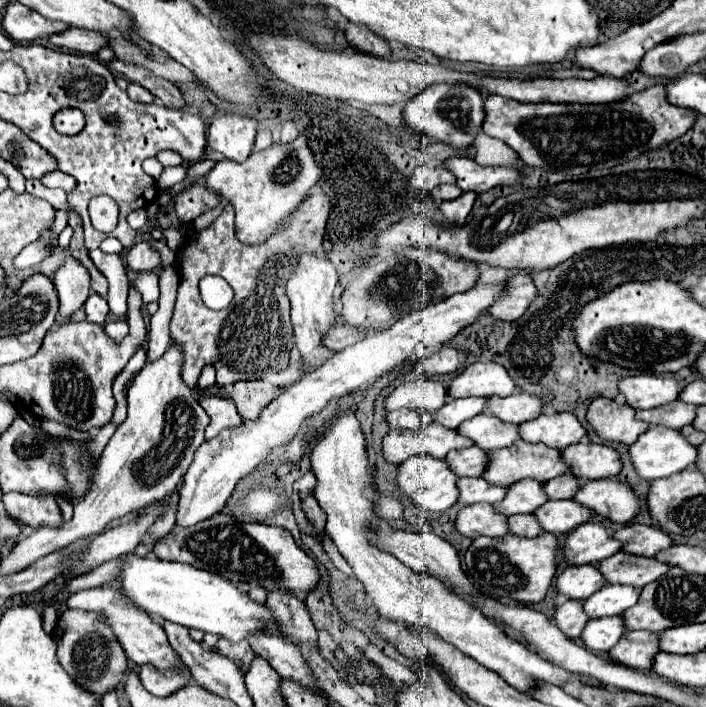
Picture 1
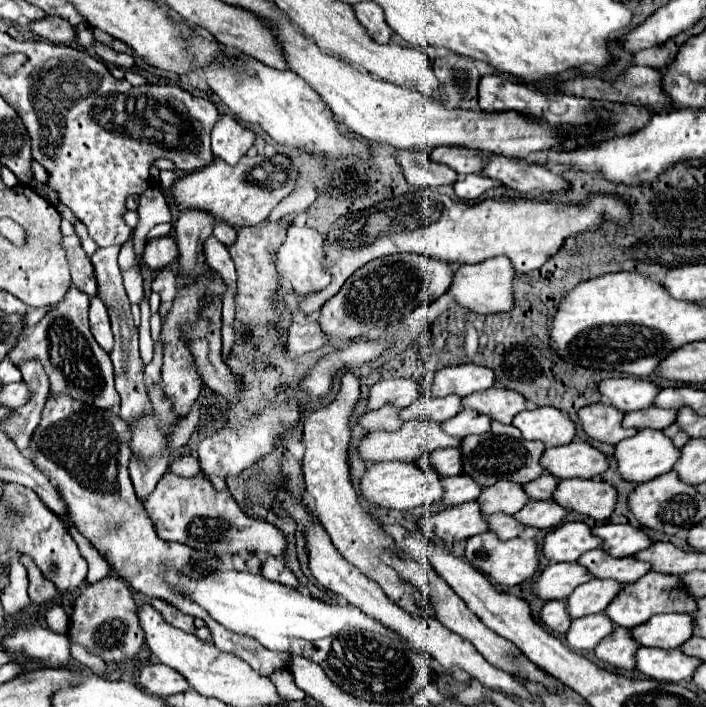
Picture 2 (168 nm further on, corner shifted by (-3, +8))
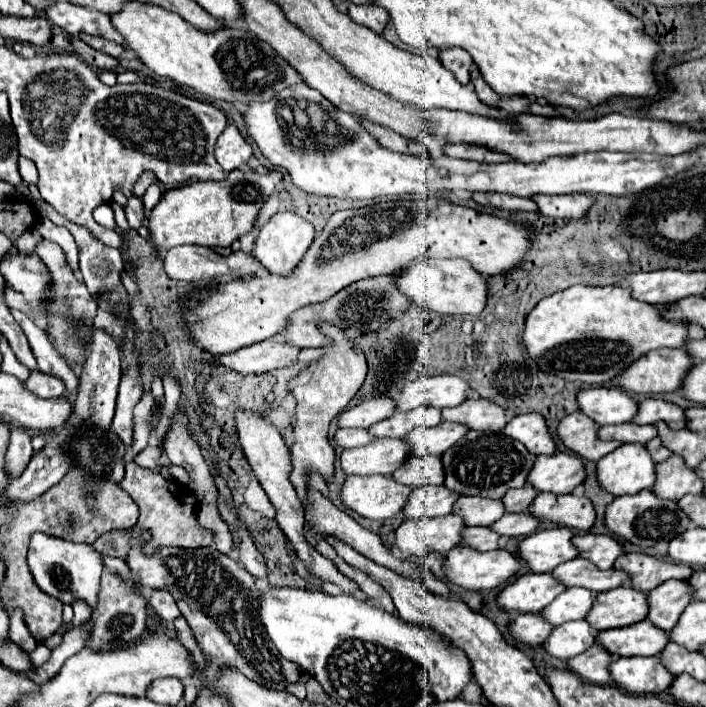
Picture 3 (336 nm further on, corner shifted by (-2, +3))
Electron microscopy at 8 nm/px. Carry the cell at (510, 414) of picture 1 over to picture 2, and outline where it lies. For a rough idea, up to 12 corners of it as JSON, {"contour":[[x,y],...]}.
{"contour":[[488,388],[462,398],[464,408],[502,424],[526,408],[514,390]]}

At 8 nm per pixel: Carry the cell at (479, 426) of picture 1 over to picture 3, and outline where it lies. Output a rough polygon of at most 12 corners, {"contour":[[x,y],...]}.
{"contour":[[443,421],[403,437],[413,457],[441,455],[467,433]]}

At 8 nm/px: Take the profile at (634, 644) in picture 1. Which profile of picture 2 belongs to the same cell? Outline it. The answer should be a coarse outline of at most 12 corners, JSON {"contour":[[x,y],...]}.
{"contour":[[618,626],[594,652],[600,660],[634,668],[640,644]]}

